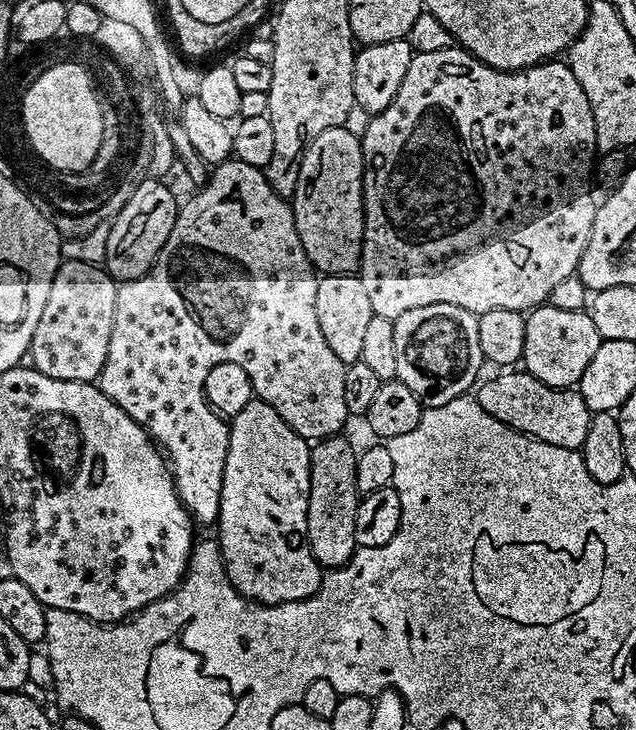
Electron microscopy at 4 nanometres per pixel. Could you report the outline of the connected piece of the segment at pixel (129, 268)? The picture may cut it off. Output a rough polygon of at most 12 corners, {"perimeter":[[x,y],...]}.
{"perimeter":[[144,180],[107,229],[103,267],[145,276],[174,230],[177,204]]}

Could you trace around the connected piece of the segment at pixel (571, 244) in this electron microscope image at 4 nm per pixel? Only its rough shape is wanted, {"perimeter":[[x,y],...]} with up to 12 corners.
{"perimeter":[[417,52],[364,155],[374,316],[527,313],[598,200],[563,59]]}

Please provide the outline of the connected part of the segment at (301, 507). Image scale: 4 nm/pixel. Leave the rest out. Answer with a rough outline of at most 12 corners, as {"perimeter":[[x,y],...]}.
{"perimeter":[[265,400],[231,417],[218,543],[258,604],[305,600],[312,454]]}

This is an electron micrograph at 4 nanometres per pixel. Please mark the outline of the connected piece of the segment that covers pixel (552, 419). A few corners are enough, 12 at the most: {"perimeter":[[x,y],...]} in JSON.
{"perimeter":[[523,370],[485,379],[475,398],[535,440],[583,449],[594,413],[572,388]]}

